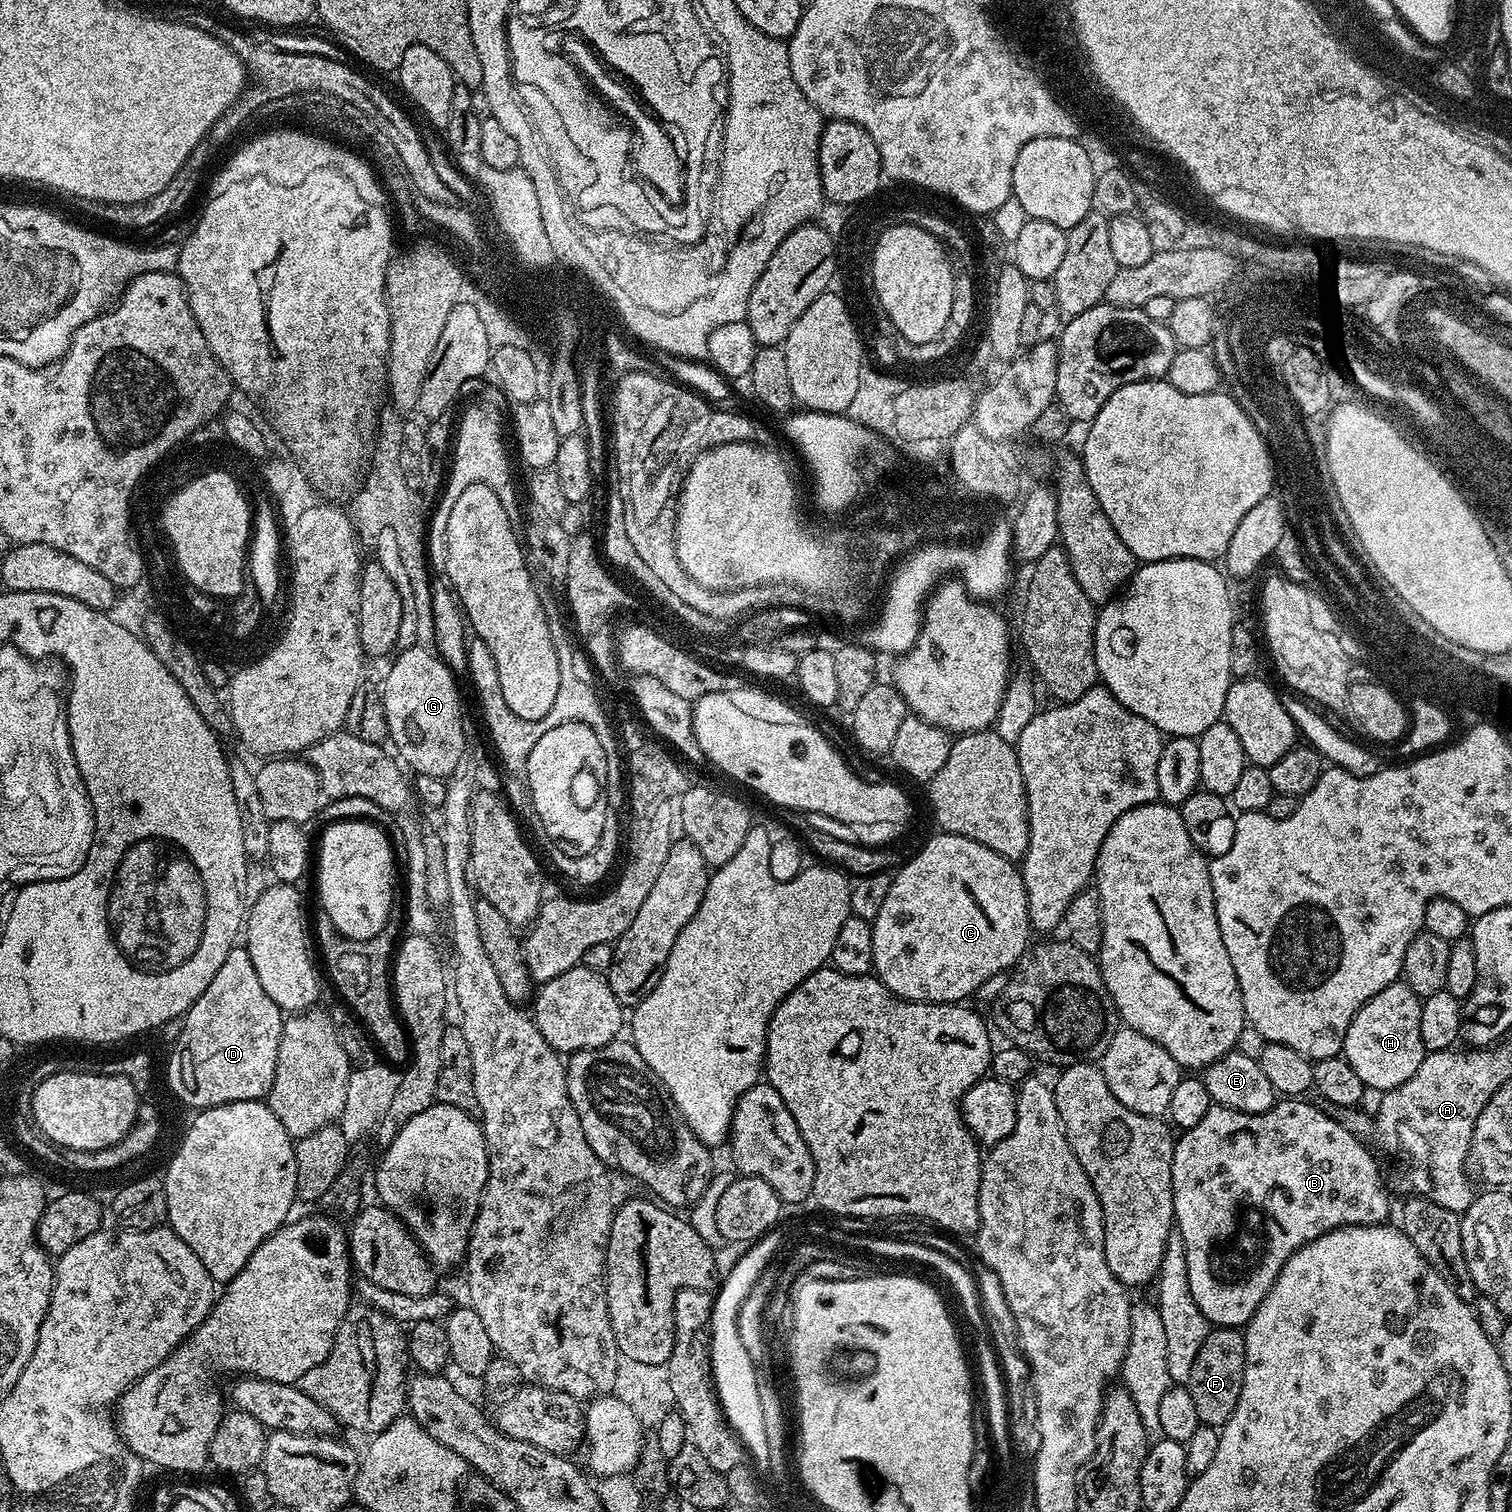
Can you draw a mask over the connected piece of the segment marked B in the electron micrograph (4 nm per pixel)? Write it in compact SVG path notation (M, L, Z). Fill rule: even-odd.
M1280 1098L1270 1110L1262 1114L1246 1114L1213 1106L1206 1110L1198 1126L1190 1126L1179 1133L1172 1149L1172 1197L1174 1198L1174 1226L1181 1231L1185 1242L1186 1268L1189 1270L1190 1291L1198 1308L1207 1318L1208 1323L1218 1328L1240 1328L1248 1323L1249 1318L1258 1310L1262 1298L1274 1286L1282 1266L1302 1245L1309 1244L1314 1238L1326 1234L1335 1228L1358 1226L1359 1224L1383 1224L1388 1217L1388 1192L1384 1189L1384 1180L1380 1177L1380 1168L1372 1157L1369 1145L1354 1138L1347 1130L1342 1130L1334 1118L1324 1113L1323 1107L1315 1108L1307 1104L1304 1098Z

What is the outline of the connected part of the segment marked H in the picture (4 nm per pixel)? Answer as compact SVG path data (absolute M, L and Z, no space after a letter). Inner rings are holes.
M1397 982L1378 990L1354 1014L1344 1039L1345 1060L1354 1066L1354 1074L1362 1078L1365 1089L1377 1088L1377 1093L1389 1092L1391 1088L1402 1086L1406 1078L1414 1078L1418 1066L1422 1066L1425 1050L1422 1046L1421 997L1414 994L1410 985Z

